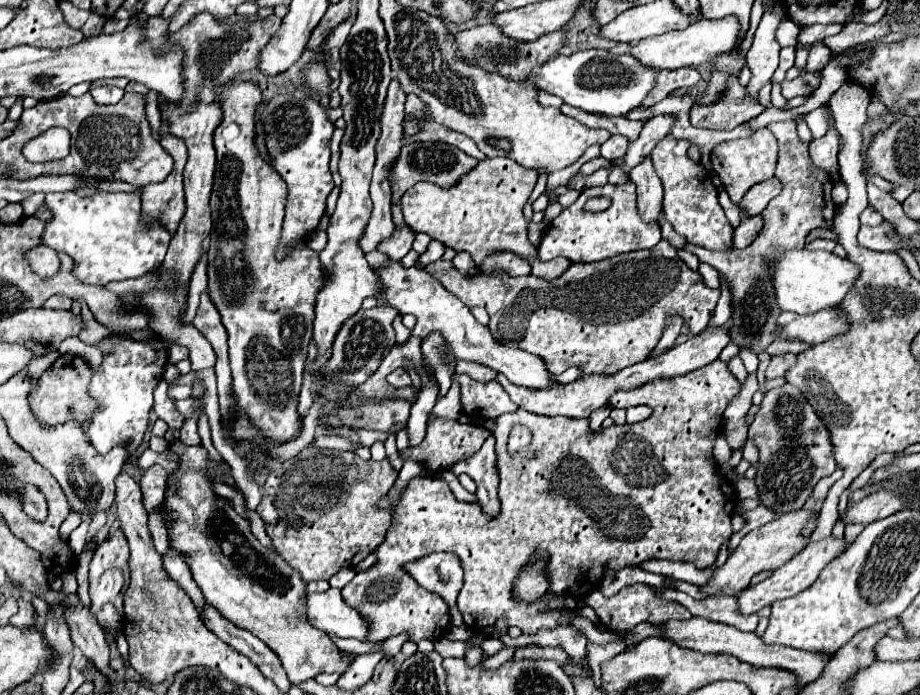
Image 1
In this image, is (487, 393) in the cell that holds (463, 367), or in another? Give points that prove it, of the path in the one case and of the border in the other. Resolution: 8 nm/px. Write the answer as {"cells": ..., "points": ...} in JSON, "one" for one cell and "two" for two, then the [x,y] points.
{"cells":"two","points":[[455,374],[467,375],[472,377],[473,380],[482,383],[498,381]]}

